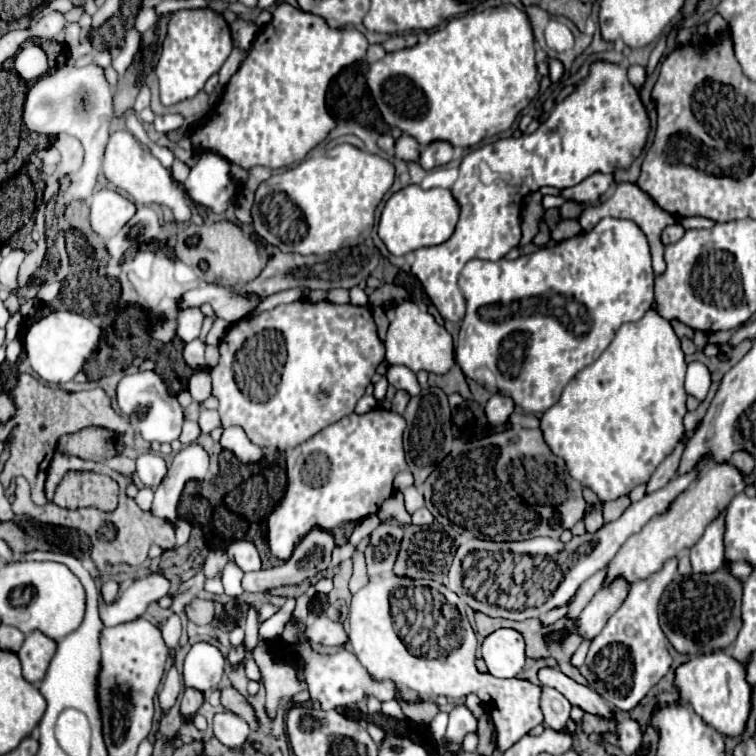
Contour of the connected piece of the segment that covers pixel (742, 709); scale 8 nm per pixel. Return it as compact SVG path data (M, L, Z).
M725 651L695 655L681 663L675 669L675 689L679 691L679 699L691 705L721 735L739 737L743 733L751 709L751 685L745 679L745 667Z

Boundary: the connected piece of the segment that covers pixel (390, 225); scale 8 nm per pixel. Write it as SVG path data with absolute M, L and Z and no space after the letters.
M407 185L393 193L383 207L379 221L379 237L393 255L405 255L419 247L439 245L451 237L459 219L459 201L455 201L449 189L421 189L419 185Z

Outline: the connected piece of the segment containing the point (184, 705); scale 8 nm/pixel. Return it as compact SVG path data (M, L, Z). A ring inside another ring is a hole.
M185 689L181 699L181 717L193 717L203 703L203 693L199 689Z

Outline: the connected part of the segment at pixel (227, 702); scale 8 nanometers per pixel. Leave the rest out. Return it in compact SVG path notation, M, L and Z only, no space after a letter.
M227 687L227 689L221 691L221 703L223 703L225 709L229 709L229 711L237 713L239 717L243 717L243 719L251 725L253 731L259 729L259 721L257 721L257 717L255 717L253 707L249 705L249 701L247 701L235 687Z

